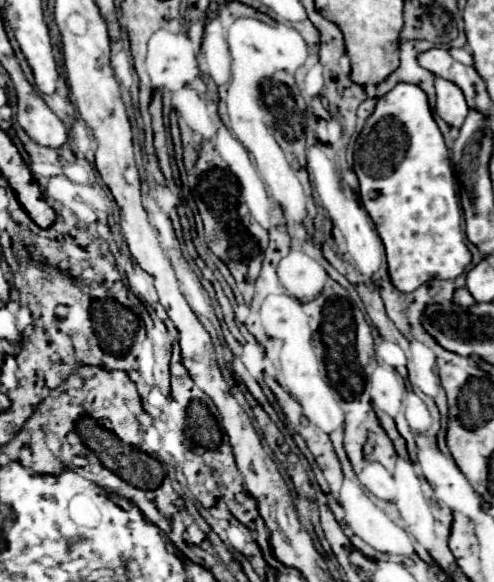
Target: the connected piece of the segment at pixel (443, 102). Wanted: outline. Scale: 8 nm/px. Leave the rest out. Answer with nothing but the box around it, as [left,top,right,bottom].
[434,78,470,128]

